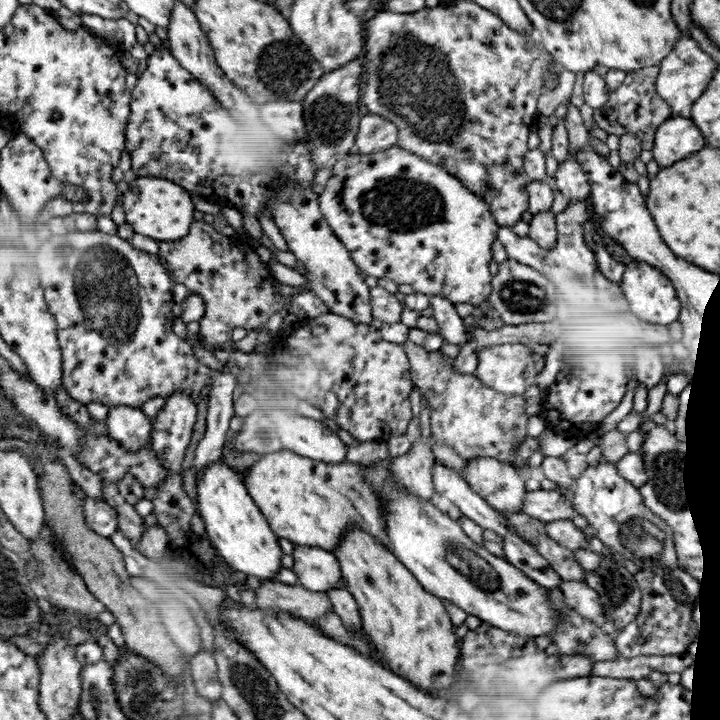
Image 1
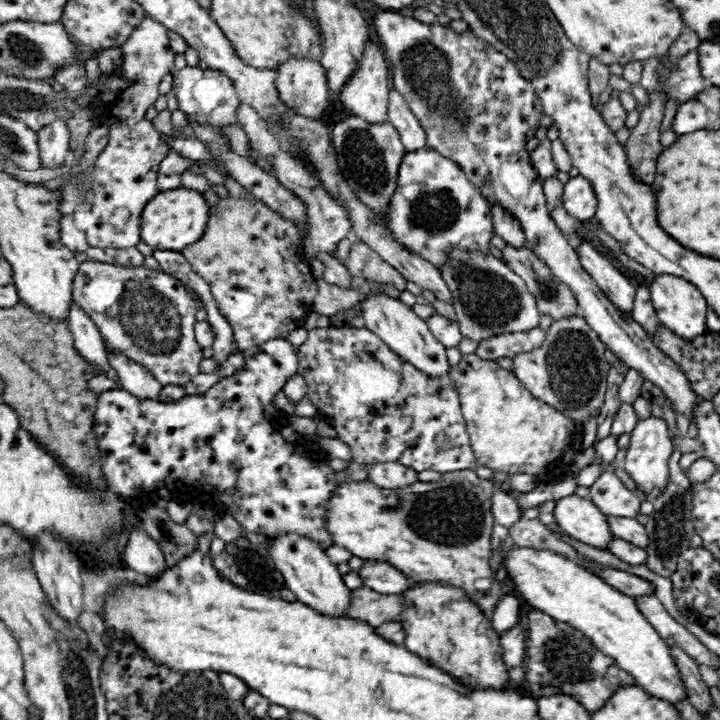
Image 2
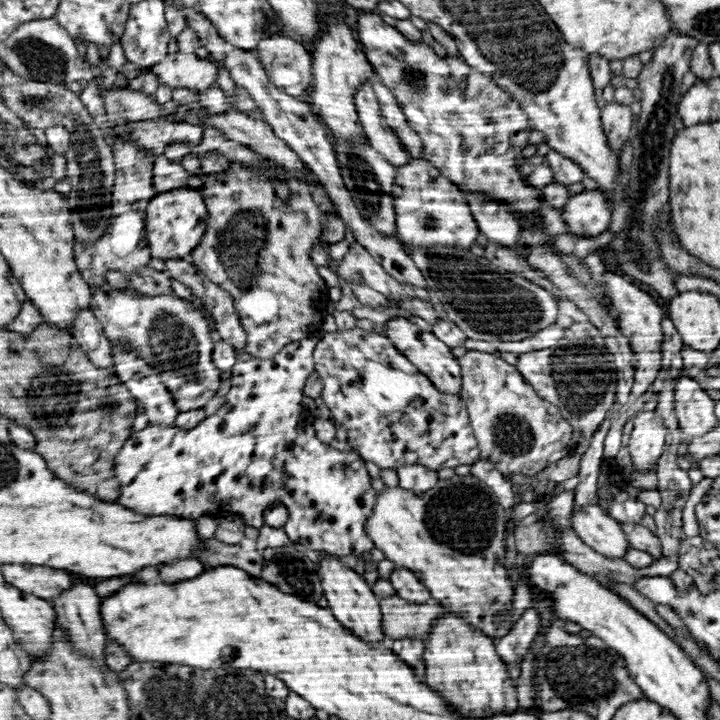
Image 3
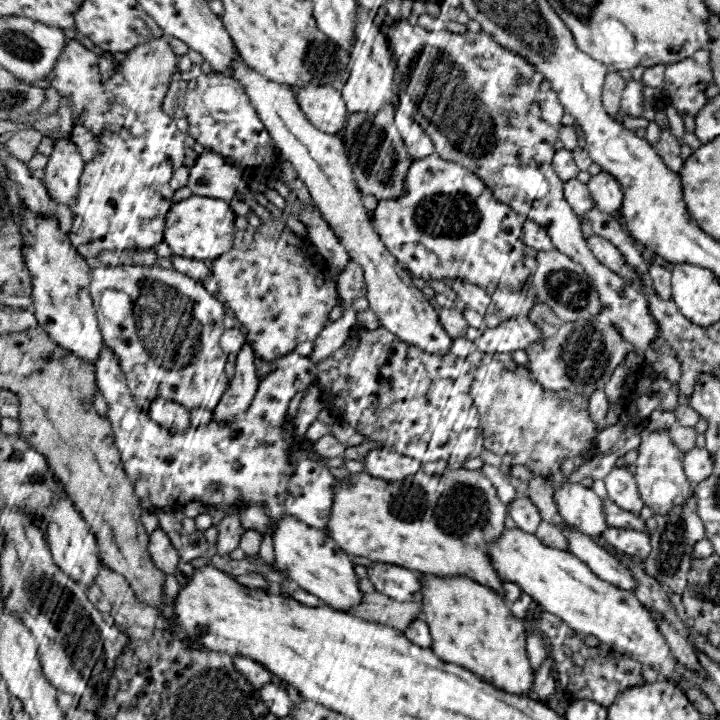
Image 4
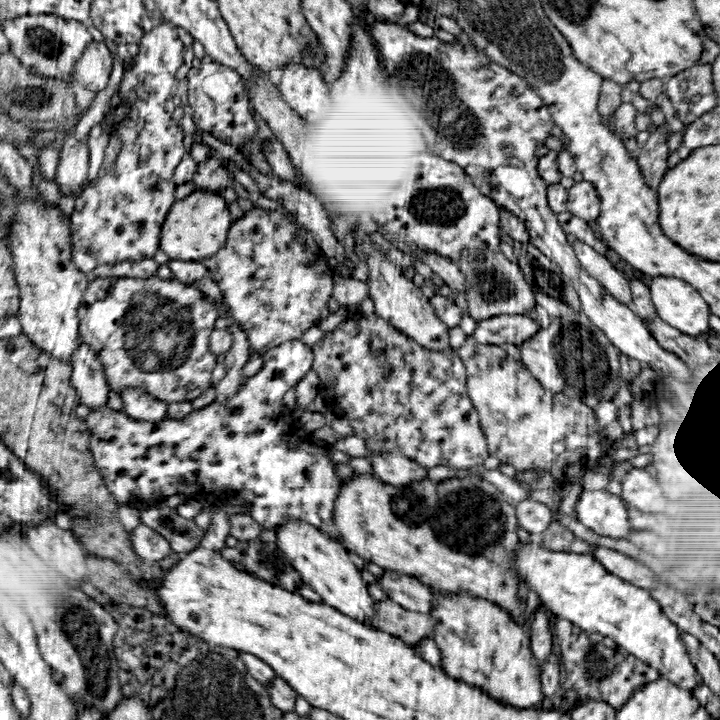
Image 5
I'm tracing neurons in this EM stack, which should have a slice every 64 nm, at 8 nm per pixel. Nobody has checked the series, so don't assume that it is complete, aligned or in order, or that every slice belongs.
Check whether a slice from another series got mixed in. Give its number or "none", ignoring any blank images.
none

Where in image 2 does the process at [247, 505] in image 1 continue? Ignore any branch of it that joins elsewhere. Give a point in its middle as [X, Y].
[313, 580]

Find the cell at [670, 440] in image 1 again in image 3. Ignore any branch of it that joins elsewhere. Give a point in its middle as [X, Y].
[719, 516]

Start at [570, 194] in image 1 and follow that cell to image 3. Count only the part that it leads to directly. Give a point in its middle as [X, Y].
[589, 216]

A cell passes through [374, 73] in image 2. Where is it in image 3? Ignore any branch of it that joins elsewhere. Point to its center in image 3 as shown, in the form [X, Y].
[382, 136]

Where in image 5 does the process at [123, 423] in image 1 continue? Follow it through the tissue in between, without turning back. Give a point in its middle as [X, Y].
[147, 409]

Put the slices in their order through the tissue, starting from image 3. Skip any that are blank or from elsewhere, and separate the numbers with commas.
3, 2, 5, 4, 1

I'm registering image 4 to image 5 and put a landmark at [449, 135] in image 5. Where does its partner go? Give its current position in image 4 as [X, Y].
[456, 134]

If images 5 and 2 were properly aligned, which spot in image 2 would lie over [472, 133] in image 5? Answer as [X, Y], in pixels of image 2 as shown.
[473, 123]

